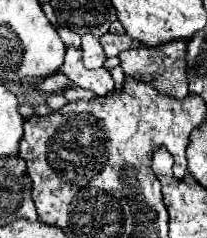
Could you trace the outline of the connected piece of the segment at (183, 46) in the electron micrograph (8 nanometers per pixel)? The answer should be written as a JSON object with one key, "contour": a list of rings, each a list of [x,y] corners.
{"contour":[[[169,41],[167,45],[159,45],[159,49],[147,49],[147,47],[137,47],[137,49],[127,49],[119,55],[121,67],[127,77],[139,77],[145,83],[151,83],[155,89],[161,93],[167,93],[171,97],[185,97],[187,91],[187,41]]]}

